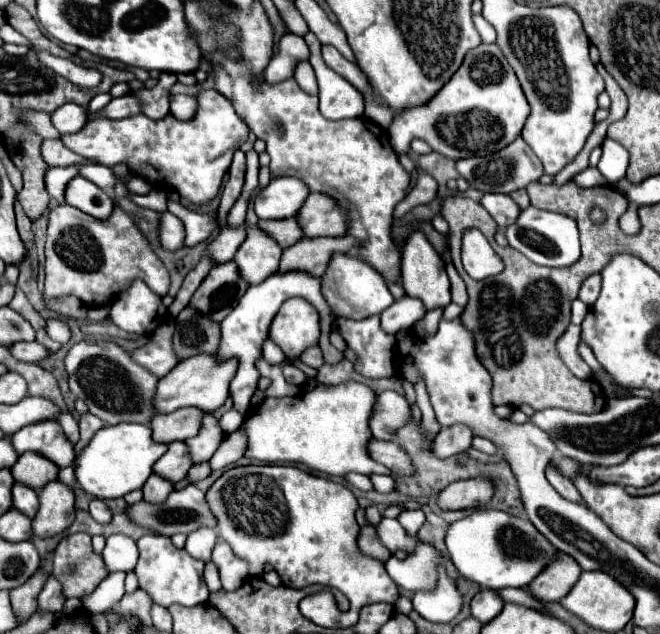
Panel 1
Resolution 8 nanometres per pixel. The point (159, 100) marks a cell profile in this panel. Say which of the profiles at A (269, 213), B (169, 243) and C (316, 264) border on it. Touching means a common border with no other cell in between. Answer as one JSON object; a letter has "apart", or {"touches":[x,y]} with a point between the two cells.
{"A":"apart","B":"apart","C":"apart"}

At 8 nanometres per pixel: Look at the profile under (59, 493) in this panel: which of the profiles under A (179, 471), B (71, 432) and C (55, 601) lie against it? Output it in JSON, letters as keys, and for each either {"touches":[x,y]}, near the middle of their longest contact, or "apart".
{"A":"apart","B":"apart","C":"apart"}

